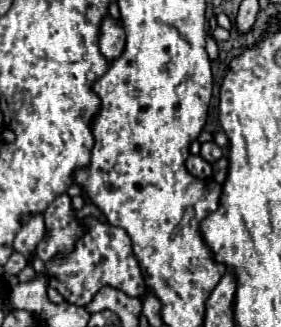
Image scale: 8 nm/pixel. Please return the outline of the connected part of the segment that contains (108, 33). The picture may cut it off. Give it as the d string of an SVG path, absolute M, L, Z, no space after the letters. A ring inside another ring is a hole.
M107 16L103 20L103 24L101 24L101 40L99 40L99 46L101 46L101 54L109 62L117 60L123 54L123 48L125 48L125 32L123 32L123 28L111 16Z

